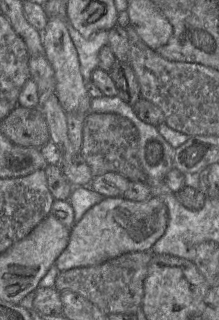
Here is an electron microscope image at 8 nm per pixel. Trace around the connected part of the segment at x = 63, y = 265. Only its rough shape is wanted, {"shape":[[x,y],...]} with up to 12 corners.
{"shape":[[105,197],[71,228],[61,272],[150,251],[159,197]]}

